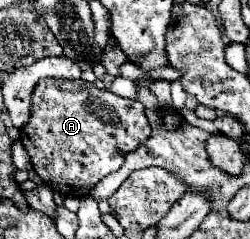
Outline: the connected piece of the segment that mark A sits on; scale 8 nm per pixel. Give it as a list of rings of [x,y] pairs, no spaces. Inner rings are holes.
[[[42,79],[32,93],[32,113],[20,129],[34,171],[44,183],[66,197],[86,197],[98,181],[122,167],[122,153],[134,151],[150,137],[144,105],[96,89],[82,79]]]

